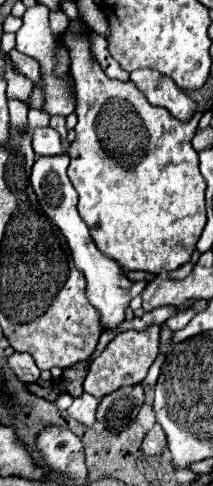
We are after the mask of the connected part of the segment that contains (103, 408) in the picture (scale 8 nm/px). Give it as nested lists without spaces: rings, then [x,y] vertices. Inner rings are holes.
[[[141,384],[119,388],[99,402],[97,420],[109,430],[121,430],[131,422],[131,418],[137,418],[143,402],[145,394]]]

